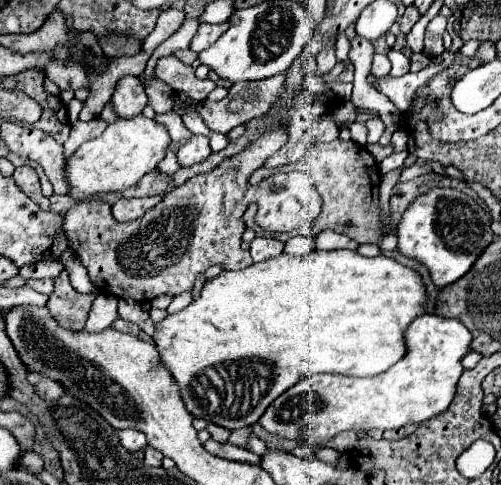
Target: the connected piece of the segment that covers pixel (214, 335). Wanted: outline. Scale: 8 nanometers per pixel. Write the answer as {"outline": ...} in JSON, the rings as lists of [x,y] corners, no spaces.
{"outline":[[[313,250],[305,256],[289,256],[283,252],[277,258],[251,264],[237,272],[223,270],[221,274],[217,274],[213,280],[209,280],[203,286],[199,300],[193,300],[185,310],[177,314],[169,314],[161,324],[157,324],[157,332],[153,340],[157,344],[157,350],[163,362],[167,364],[167,368],[171,370],[171,374],[181,386],[181,396],[187,404],[187,410],[197,418],[205,418],[207,422],[215,422],[223,428],[235,430],[235,428],[245,428],[255,424],[277,396],[281,396],[285,390],[289,390],[293,384],[297,384],[299,380],[307,376],[313,376],[319,372],[337,372],[347,376],[375,376],[391,368],[395,362],[399,362],[407,354],[405,330],[417,316],[427,312],[427,300],[429,296],[427,296],[423,278],[413,268],[399,264],[397,260],[389,256],[381,254],[375,258],[365,258],[355,250]]]}

